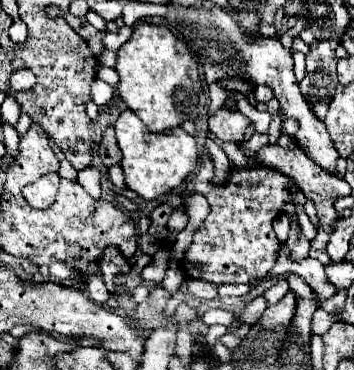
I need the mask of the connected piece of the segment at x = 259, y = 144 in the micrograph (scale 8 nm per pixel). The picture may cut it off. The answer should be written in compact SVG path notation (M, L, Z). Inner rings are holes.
M253 132L253 136L241 146L241 152L249 158L249 156L253 156L259 148L263 148L263 146L267 146L267 134L259 134L259 132Z

